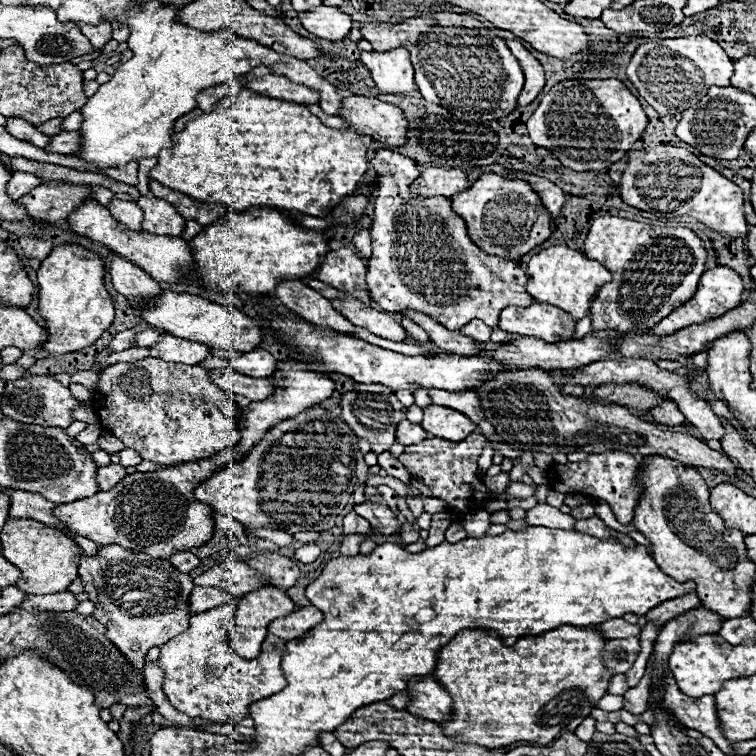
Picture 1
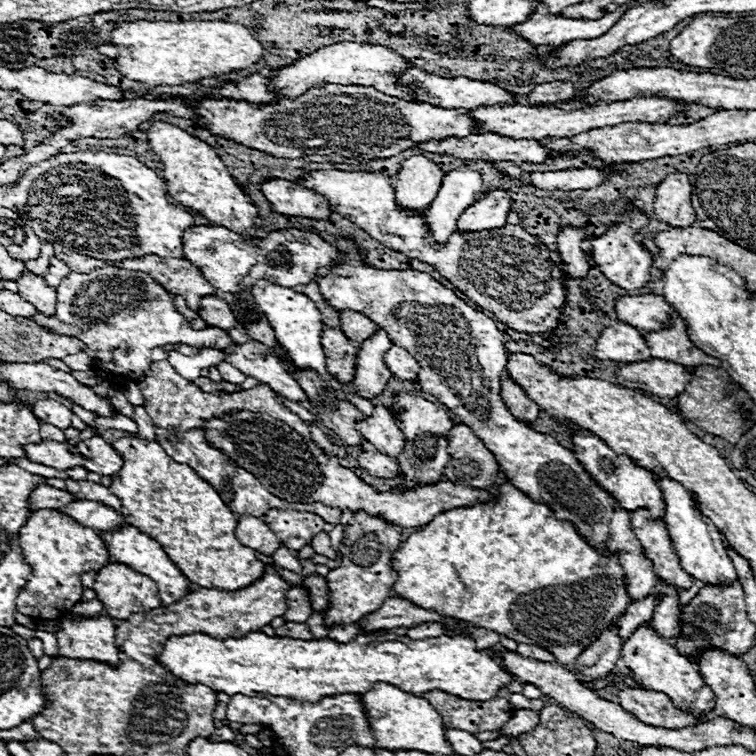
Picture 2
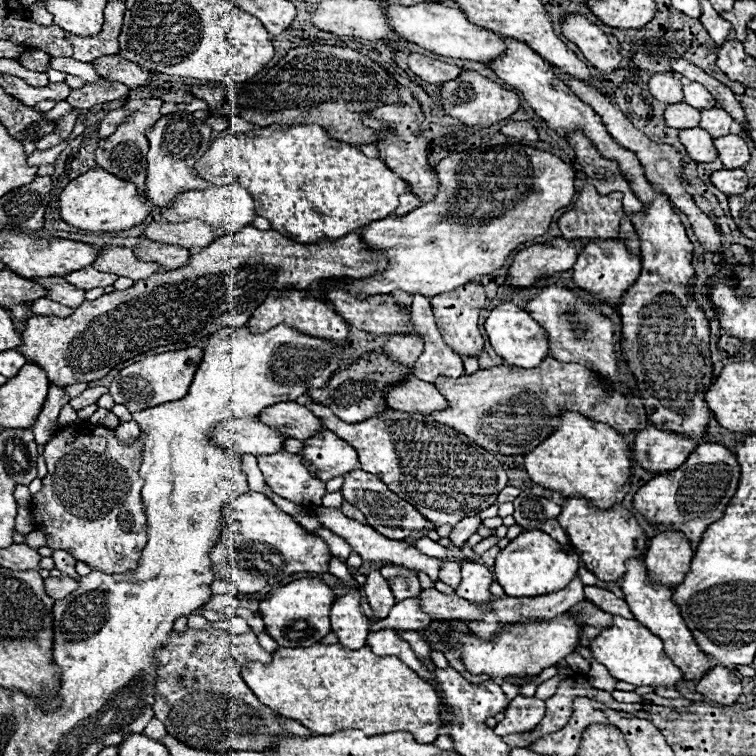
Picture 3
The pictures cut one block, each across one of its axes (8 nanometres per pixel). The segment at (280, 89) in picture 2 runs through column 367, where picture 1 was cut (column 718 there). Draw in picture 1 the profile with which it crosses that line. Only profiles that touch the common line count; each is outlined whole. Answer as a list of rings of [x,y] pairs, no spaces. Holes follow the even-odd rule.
[[[708,36],[664,38],[638,46],[626,74],[636,86],[638,94],[650,106],[654,106],[658,114],[680,114],[688,110],[688,106],[694,106],[708,92],[710,86],[730,84],[732,58],[728,58],[718,42],[710,40]]]

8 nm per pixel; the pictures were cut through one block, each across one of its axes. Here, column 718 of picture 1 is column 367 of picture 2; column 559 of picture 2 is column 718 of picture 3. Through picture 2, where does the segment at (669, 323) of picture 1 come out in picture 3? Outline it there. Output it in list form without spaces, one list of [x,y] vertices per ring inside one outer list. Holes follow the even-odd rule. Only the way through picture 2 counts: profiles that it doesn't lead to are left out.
[[[704,442],[688,456],[688,460],[678,470],[658,474],[650,482],[646,482],[634,494],[634,508],[662,532],[666,528],[680,530],[684,536],[690,538],[692,548],[696,550],[704,530],[722,516],[724,506],[734,496],[738,478],[740,466],[736,462],[736,456],[722,444]]]

